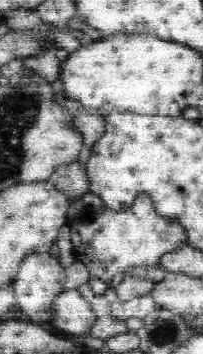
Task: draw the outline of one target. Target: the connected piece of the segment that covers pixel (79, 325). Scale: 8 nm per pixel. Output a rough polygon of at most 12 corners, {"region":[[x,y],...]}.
{"region":[[64,290],[53,326],[85,334],[98,317],[79,290]]}

